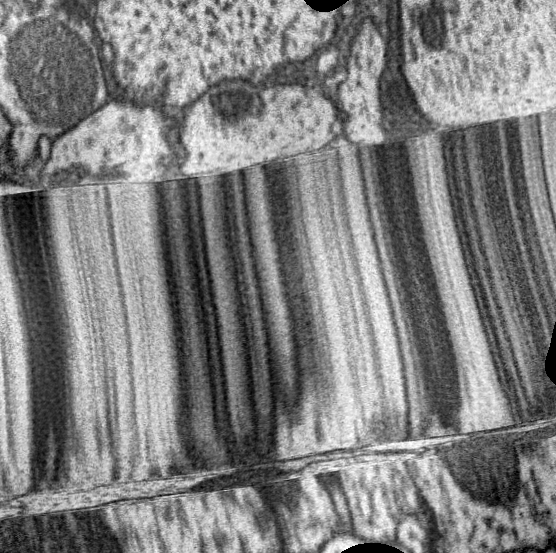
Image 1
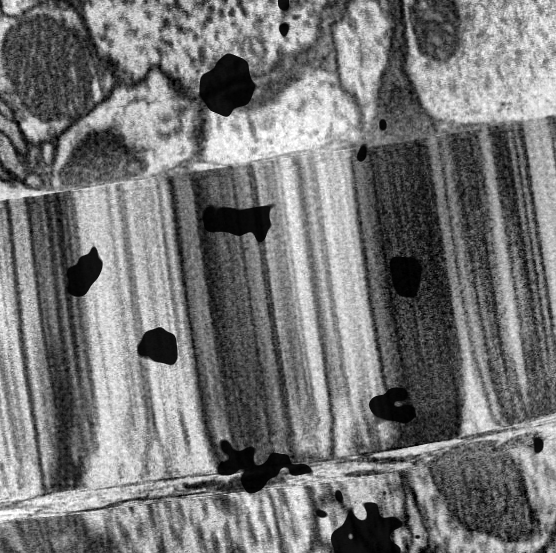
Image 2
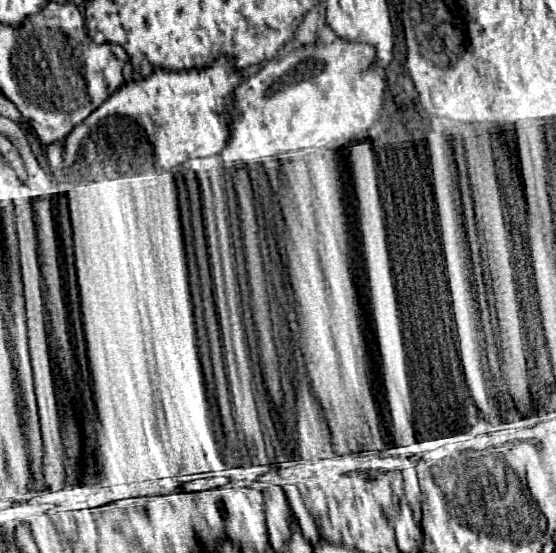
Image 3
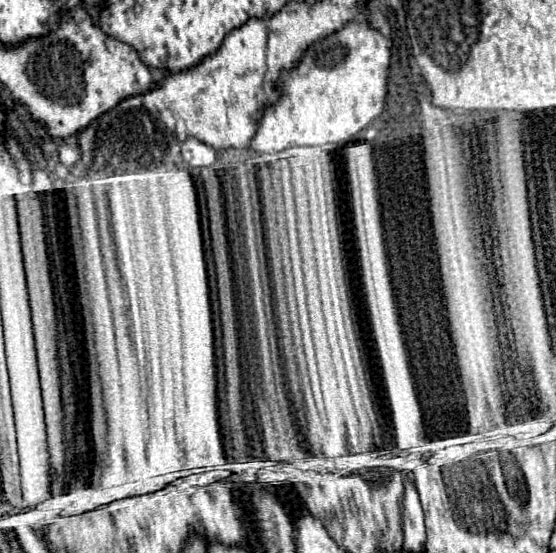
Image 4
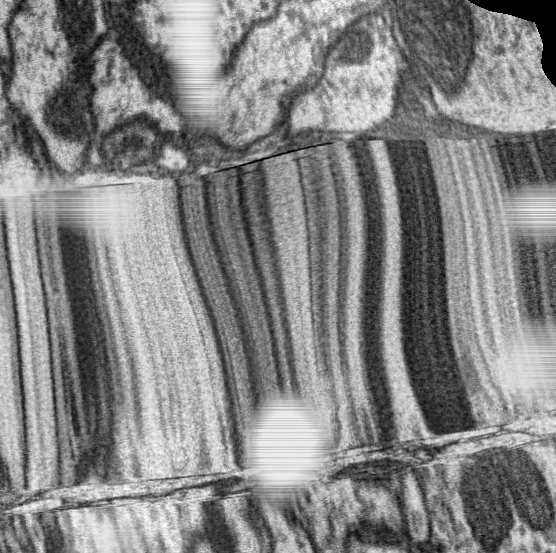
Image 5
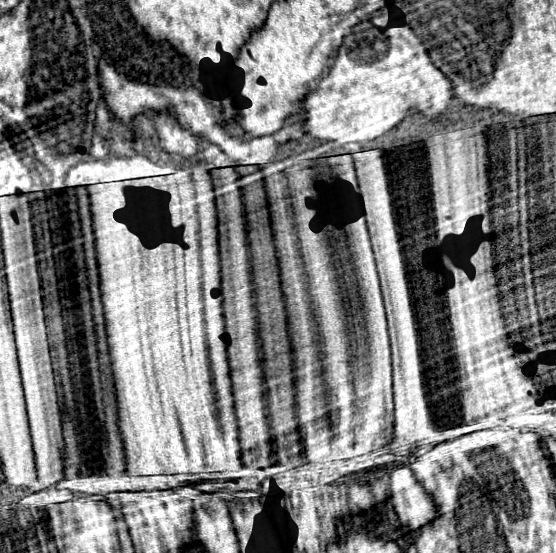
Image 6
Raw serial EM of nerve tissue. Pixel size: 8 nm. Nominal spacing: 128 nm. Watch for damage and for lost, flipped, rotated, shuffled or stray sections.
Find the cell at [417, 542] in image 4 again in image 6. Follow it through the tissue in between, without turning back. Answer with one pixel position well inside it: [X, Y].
[416, 510]

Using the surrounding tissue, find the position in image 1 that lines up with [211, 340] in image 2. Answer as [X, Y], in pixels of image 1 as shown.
[211, 351]

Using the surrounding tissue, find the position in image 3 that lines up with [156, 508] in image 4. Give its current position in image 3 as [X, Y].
[163, 509]

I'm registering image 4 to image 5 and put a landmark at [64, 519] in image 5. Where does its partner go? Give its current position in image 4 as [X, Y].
[65, 528]

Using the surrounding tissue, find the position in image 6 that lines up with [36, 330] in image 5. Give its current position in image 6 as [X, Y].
[29, 327]

